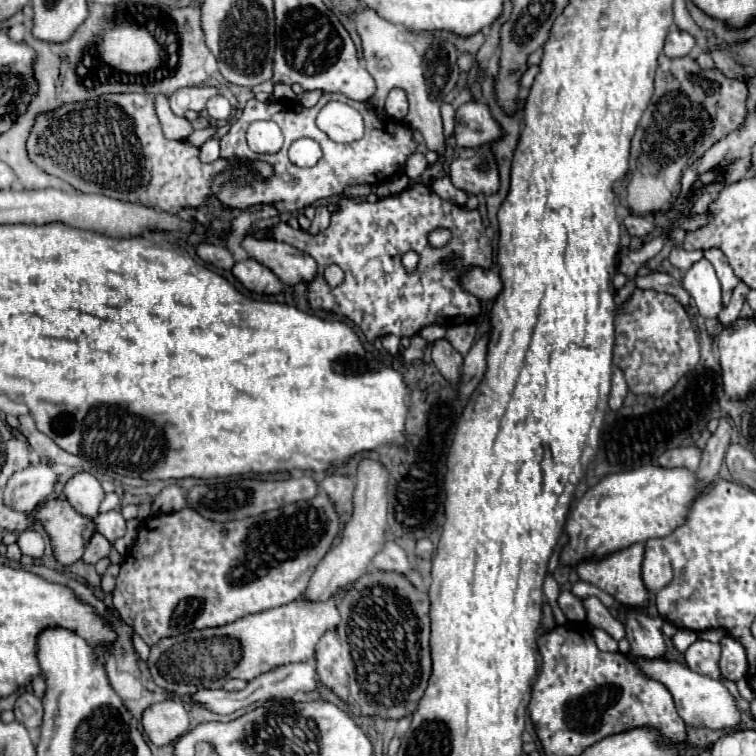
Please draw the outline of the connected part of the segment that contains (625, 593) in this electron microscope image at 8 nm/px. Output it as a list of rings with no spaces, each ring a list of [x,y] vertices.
[[[634,543],[628,549],[612,553],[608,559],[602,561],[586,561],[576,567],[582,581],[596,585],[604,593],[612,595],[622,607],[644,607],[648,605],[650,591],[642,581],[642,561],[644,561],[644,543]]]

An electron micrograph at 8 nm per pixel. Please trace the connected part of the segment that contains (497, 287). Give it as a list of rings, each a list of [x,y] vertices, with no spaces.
[[[472,269],[464,277],[462,287],[480,301],[494,301],[502,291],[502,281],[494,269]]]

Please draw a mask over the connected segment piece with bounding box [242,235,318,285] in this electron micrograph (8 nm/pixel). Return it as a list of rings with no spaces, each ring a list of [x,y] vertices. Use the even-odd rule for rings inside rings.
[[[246,235],[242,247],[252,259],[270,267],[274,275],[278,275],[278,279],[286,285],[310,283],[316,279],[318,265],[314,259],[296,247],[290,247],[288,243],[278,243],[274,239],[254,239],[252,235]]]

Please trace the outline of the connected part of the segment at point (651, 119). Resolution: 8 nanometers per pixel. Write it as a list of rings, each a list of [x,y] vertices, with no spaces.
[[[660,55],[656,91],[632,139],[630,161],[648,163],[648,169],[652,169],[652,161],[662,161],[656,163],[662,169],[668,165],[674,165],[676,171],[688,169],[712,147],[712,143],[742,125],[746,117],[746,97],[748,91],[744,81],[728,79],[718,69],[702,69],[690,55],[680,59]]]

